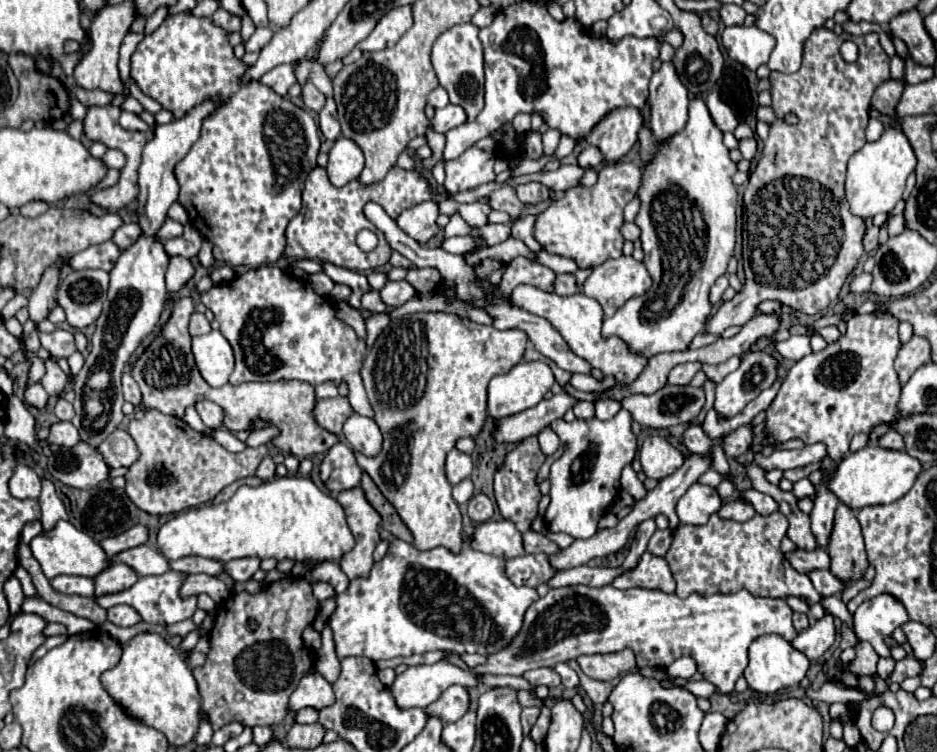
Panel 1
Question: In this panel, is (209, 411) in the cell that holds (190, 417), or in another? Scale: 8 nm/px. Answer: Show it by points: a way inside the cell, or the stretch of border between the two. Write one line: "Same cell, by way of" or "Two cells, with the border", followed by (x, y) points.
Two cells, with the border (194, 406), (195, 410), (199, 413), (201, 420), (207, 426), (209, 426), (209, 428), (215, 429)

